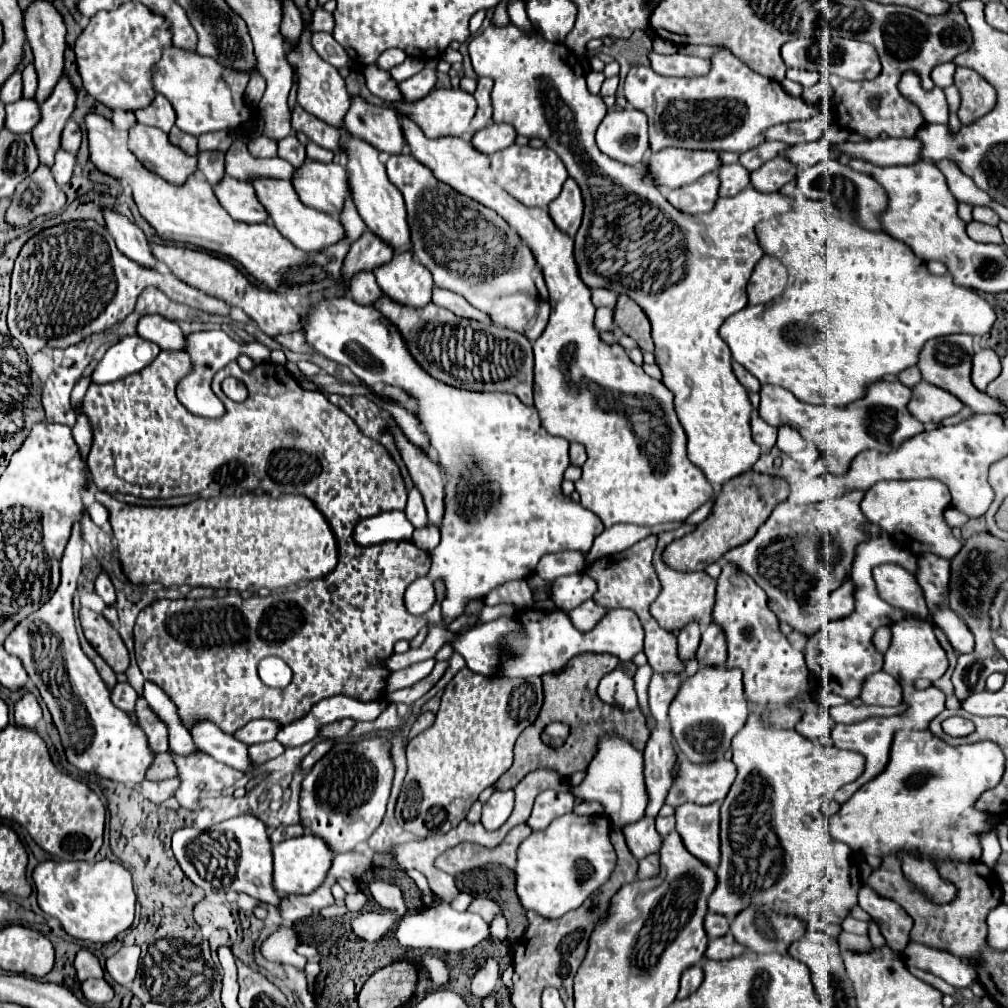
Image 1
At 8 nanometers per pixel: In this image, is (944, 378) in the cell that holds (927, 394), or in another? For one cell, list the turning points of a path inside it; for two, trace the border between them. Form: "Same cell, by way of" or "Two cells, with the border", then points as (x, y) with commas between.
Two cells, with the border (922, 380), (928, 384), (936, 385), (947, 393), (951, 393), (952, 396), (955, 396), (964, 405), (965, 411)

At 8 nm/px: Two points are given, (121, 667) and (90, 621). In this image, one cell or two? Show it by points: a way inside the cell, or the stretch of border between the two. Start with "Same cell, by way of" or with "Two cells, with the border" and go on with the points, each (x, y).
Same cell, by way of (105, 641)

